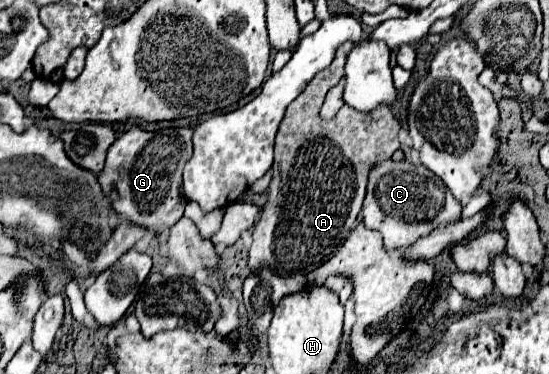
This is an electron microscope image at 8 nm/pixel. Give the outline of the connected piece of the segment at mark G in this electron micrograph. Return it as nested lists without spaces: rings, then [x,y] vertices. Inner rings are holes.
[[[132,127],[128,133],[120,135],[108,149],[104,169],[98,177],[102,193],[108,197],[112,189],[118,189],[118,199],[112,209],[126,217],[126,221],[144,227],[158,235],[162,241],[170,227],[184,215],[186,201],[182,199],[182,169],[192,157],[192,131],[194,129],[162,129],[162,131],[142,131]],[[112,159],[116,167],[112,167]]]

